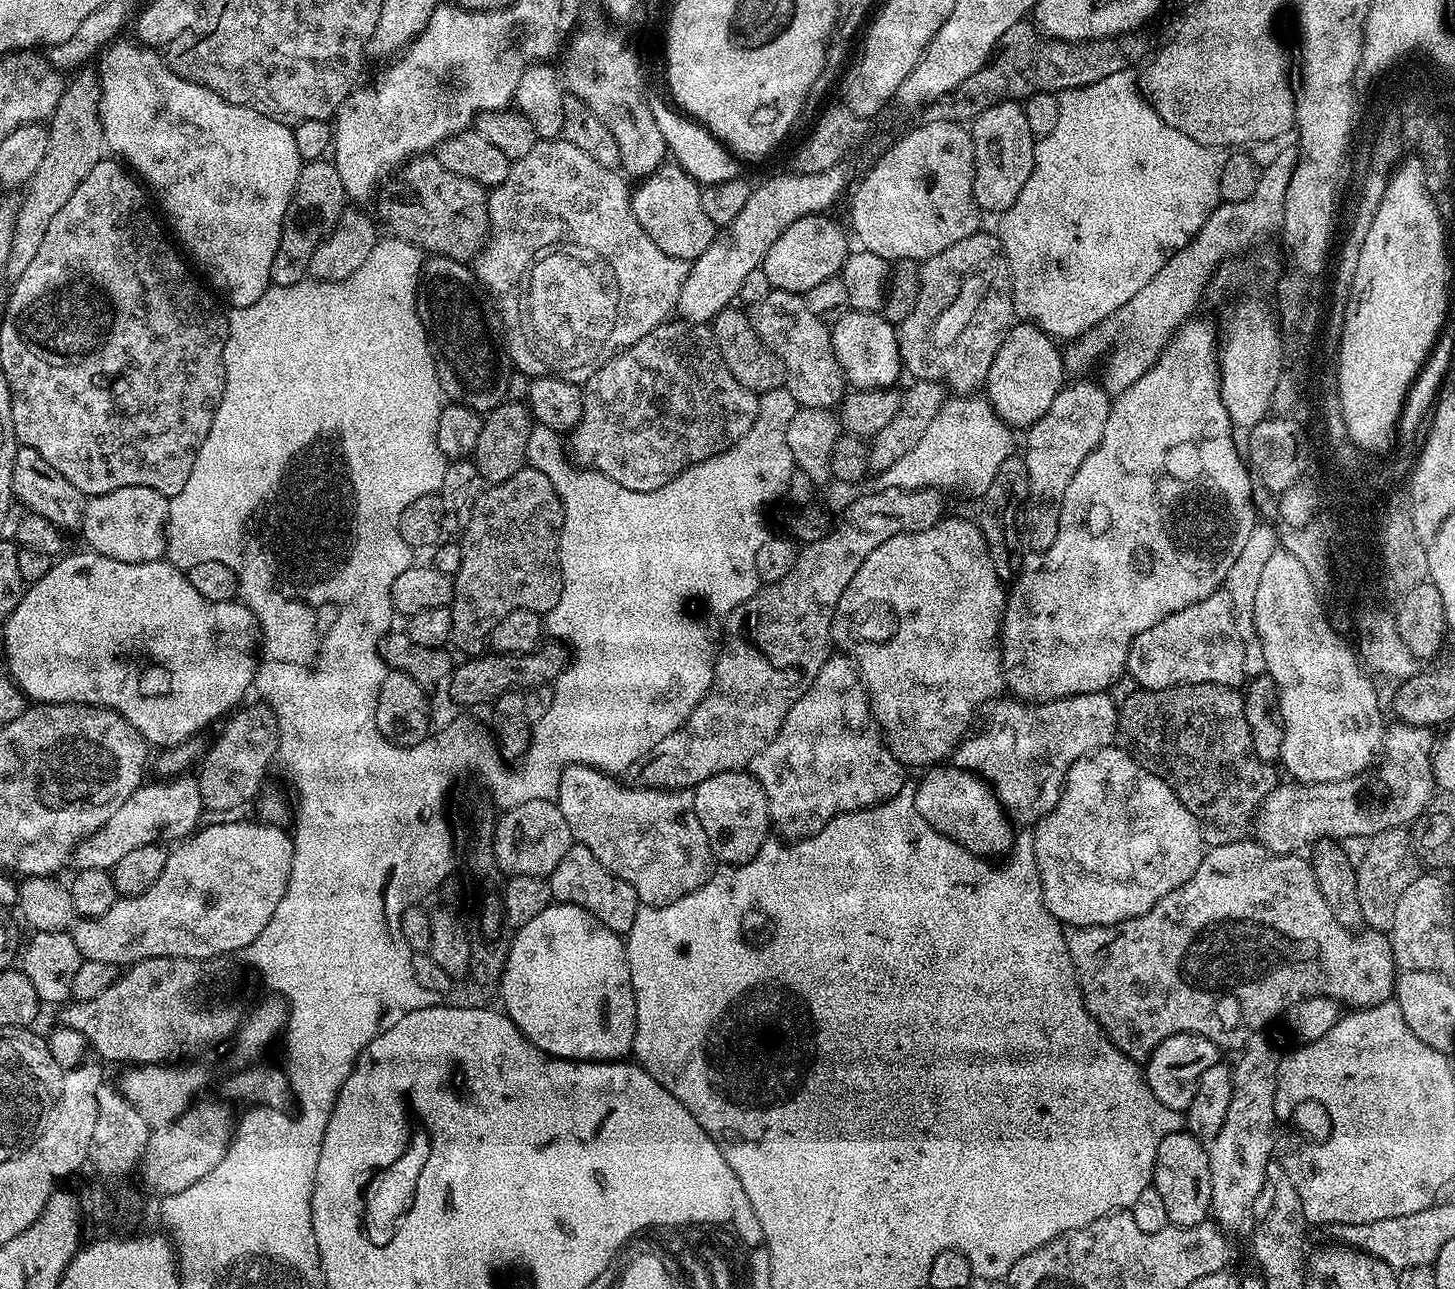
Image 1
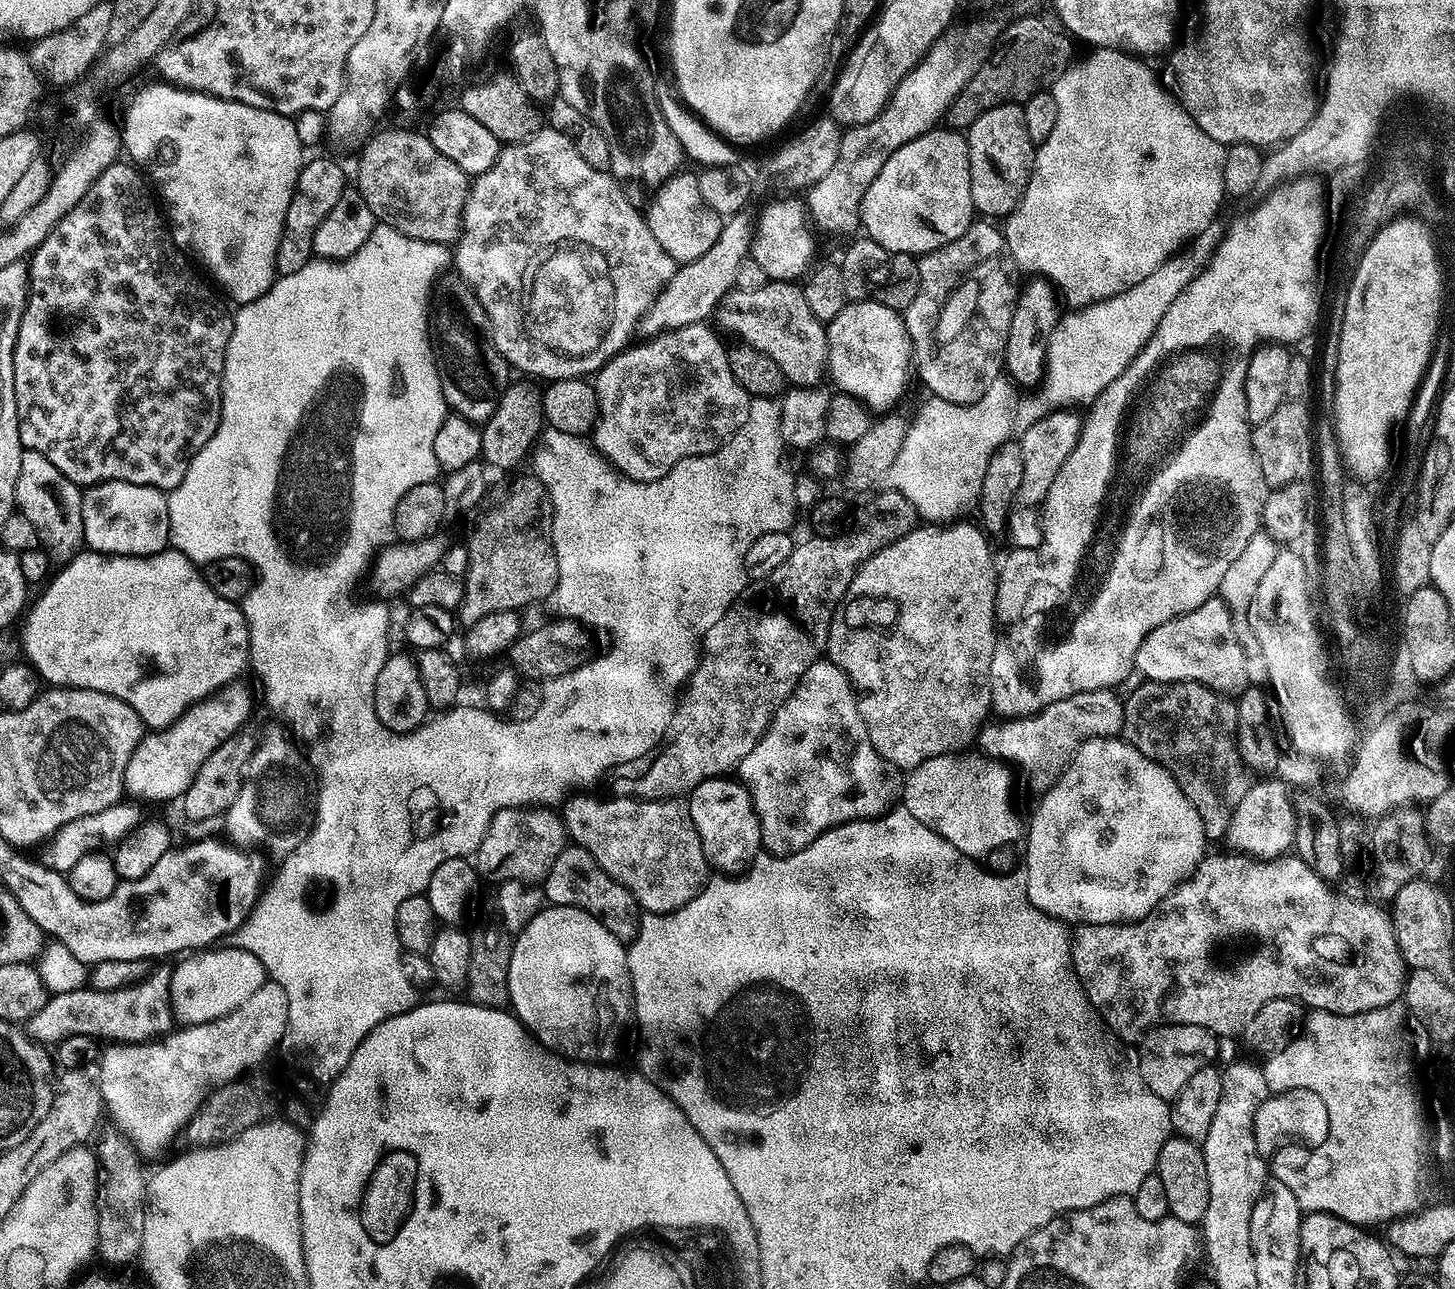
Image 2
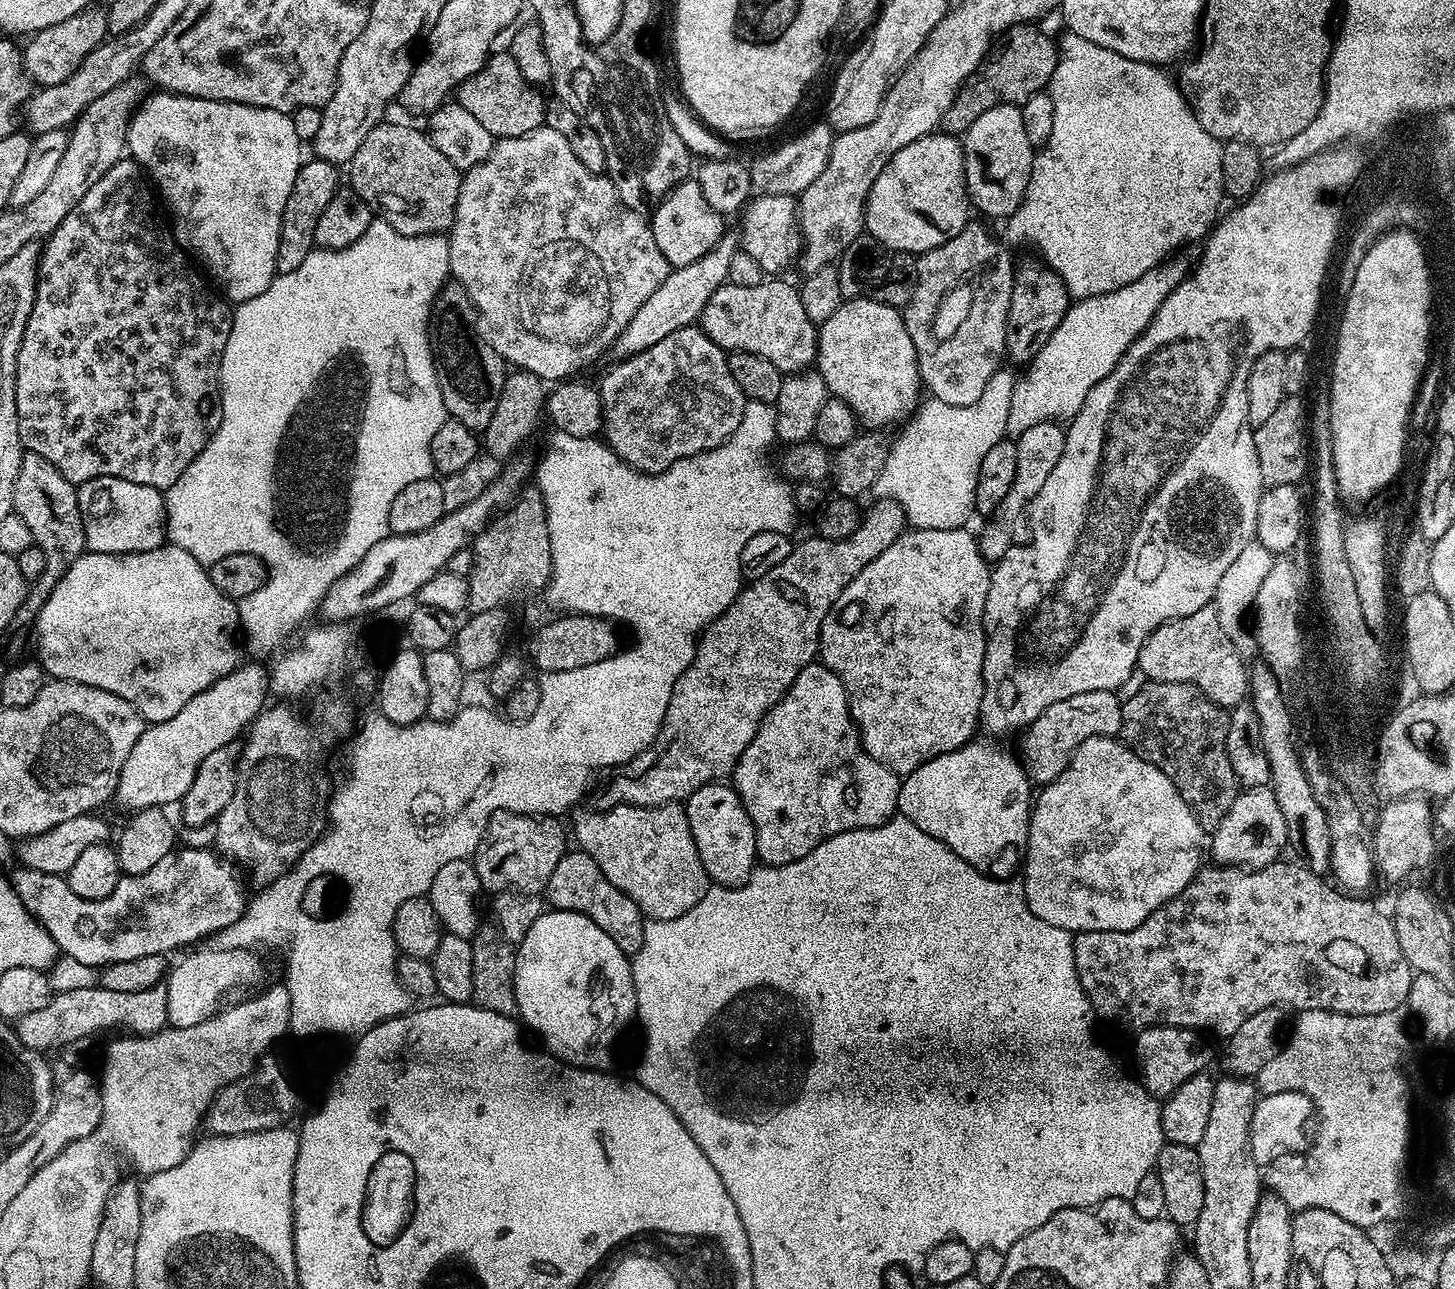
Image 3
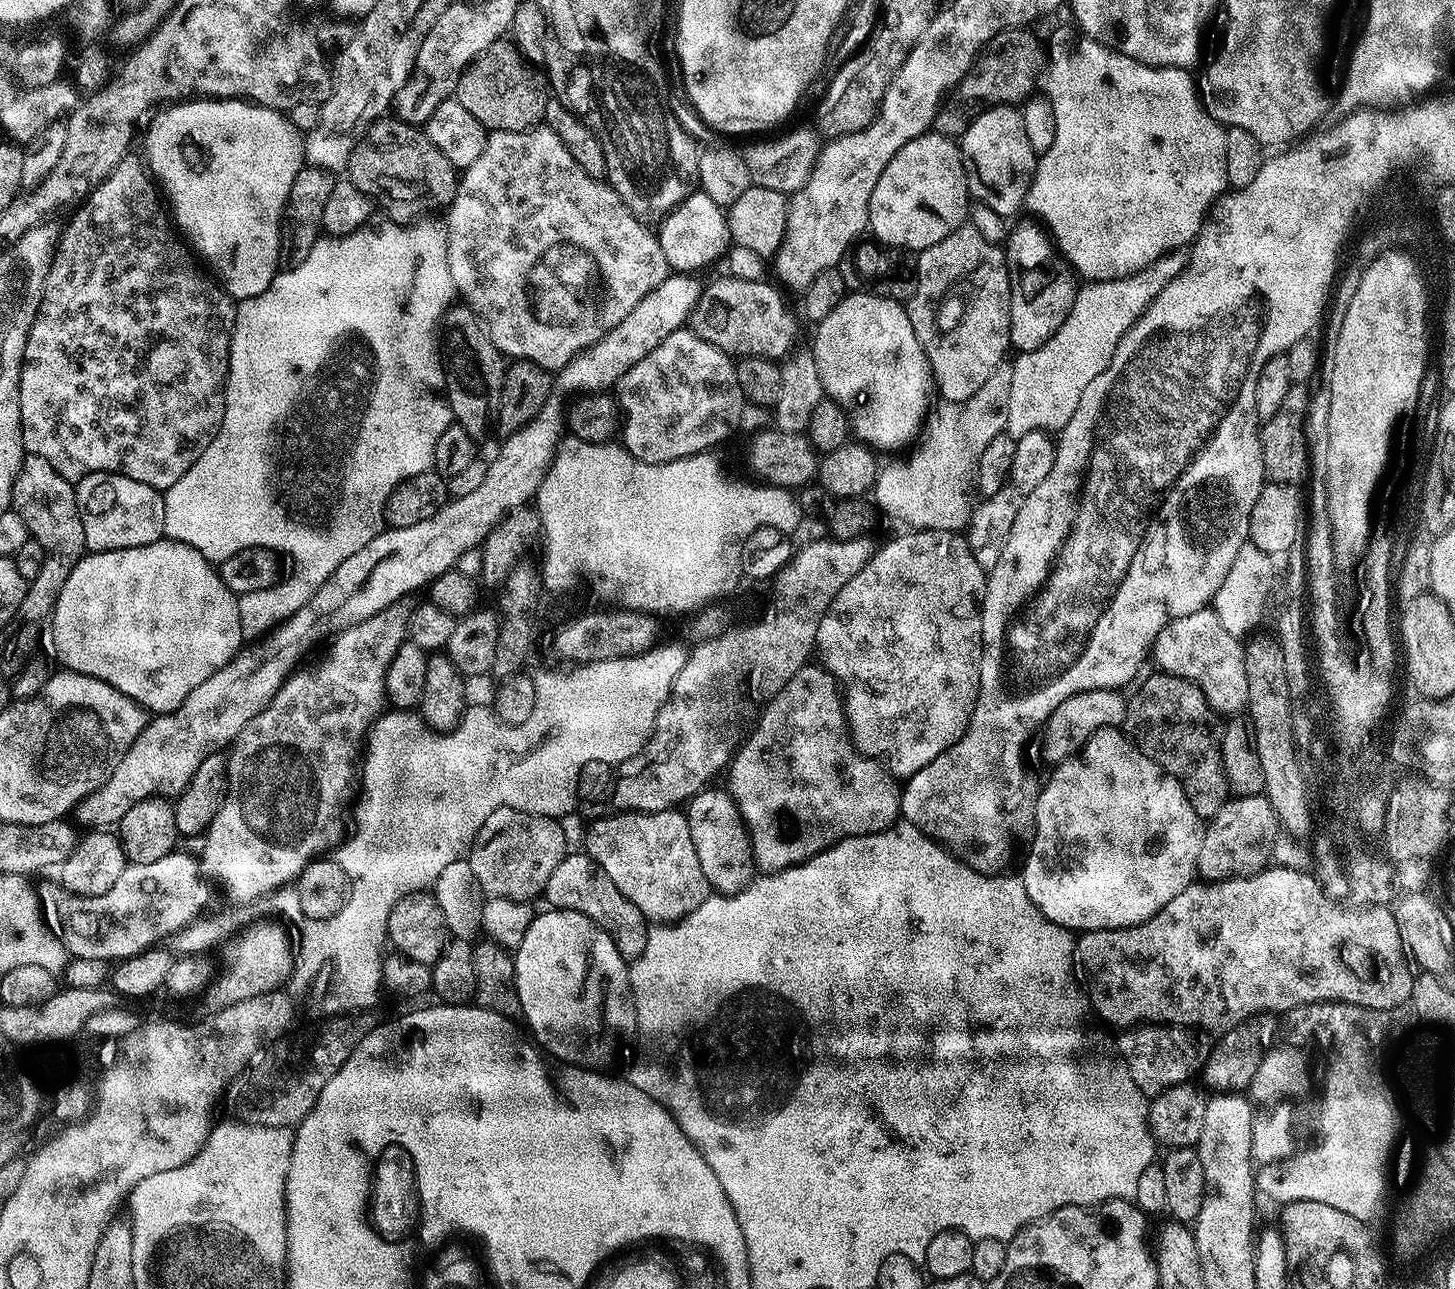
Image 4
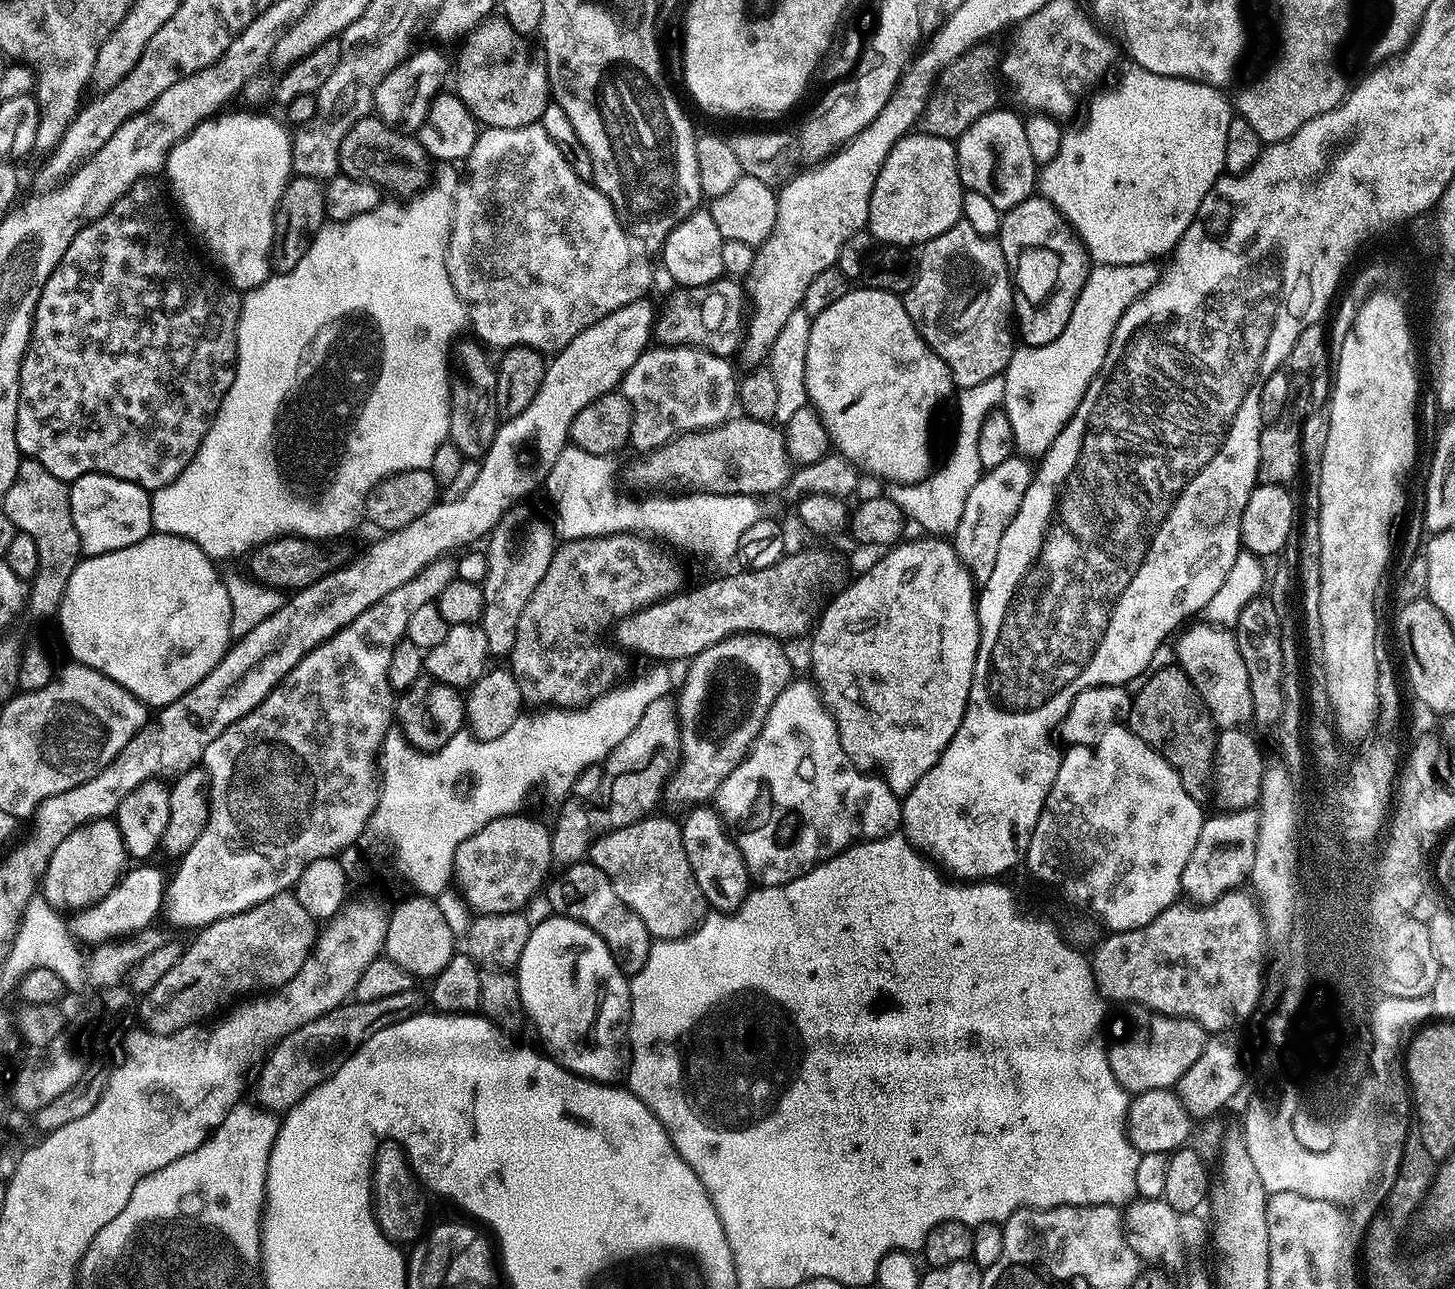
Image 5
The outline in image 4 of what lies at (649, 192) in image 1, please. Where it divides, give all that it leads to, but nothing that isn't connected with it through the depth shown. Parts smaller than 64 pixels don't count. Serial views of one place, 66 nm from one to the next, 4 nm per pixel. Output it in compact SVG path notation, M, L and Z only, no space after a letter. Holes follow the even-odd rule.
M694 190L681 204L673 208L658 224L662 254L666 254L669 269L680 274L696 274L699 268L718 261L728 252L728 217L725 209L705 192Z

